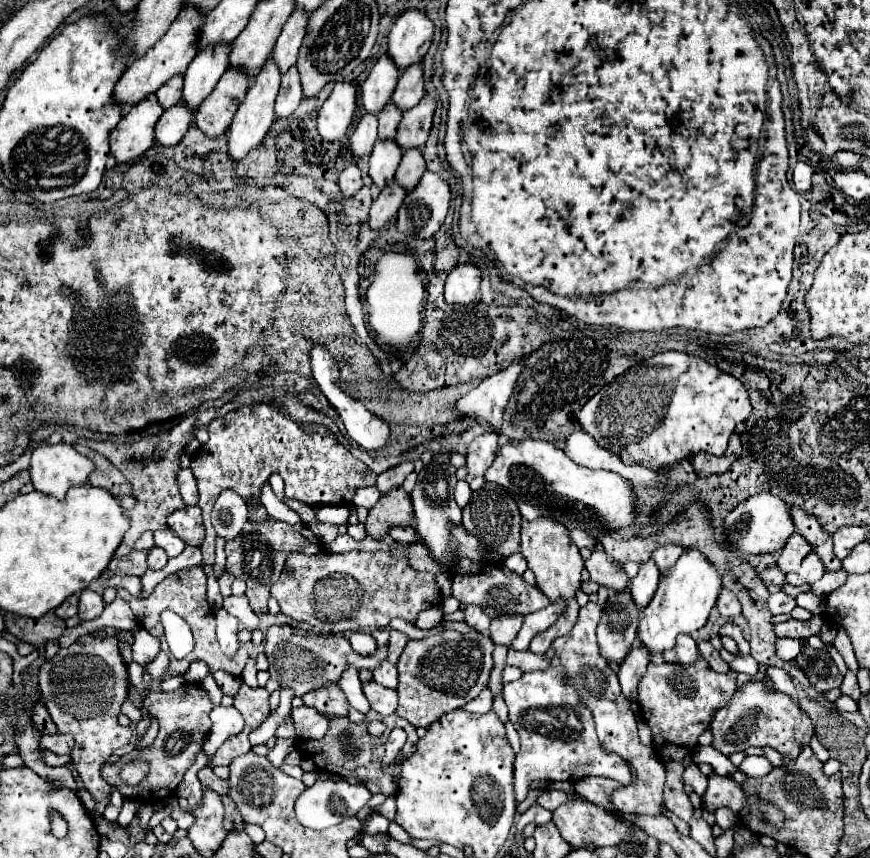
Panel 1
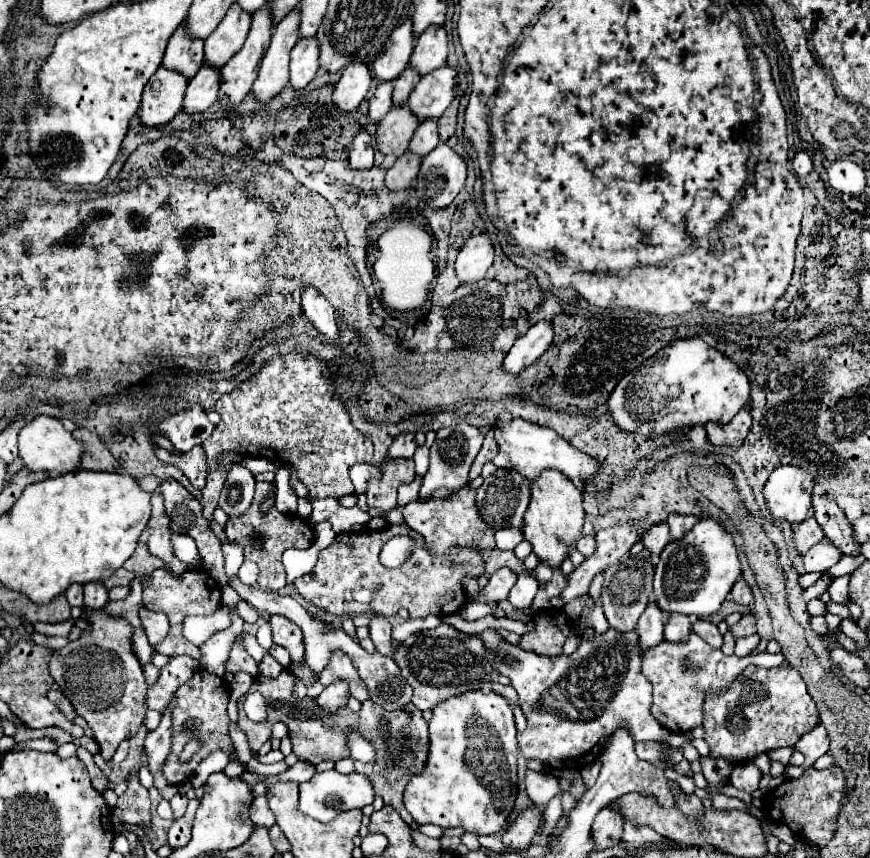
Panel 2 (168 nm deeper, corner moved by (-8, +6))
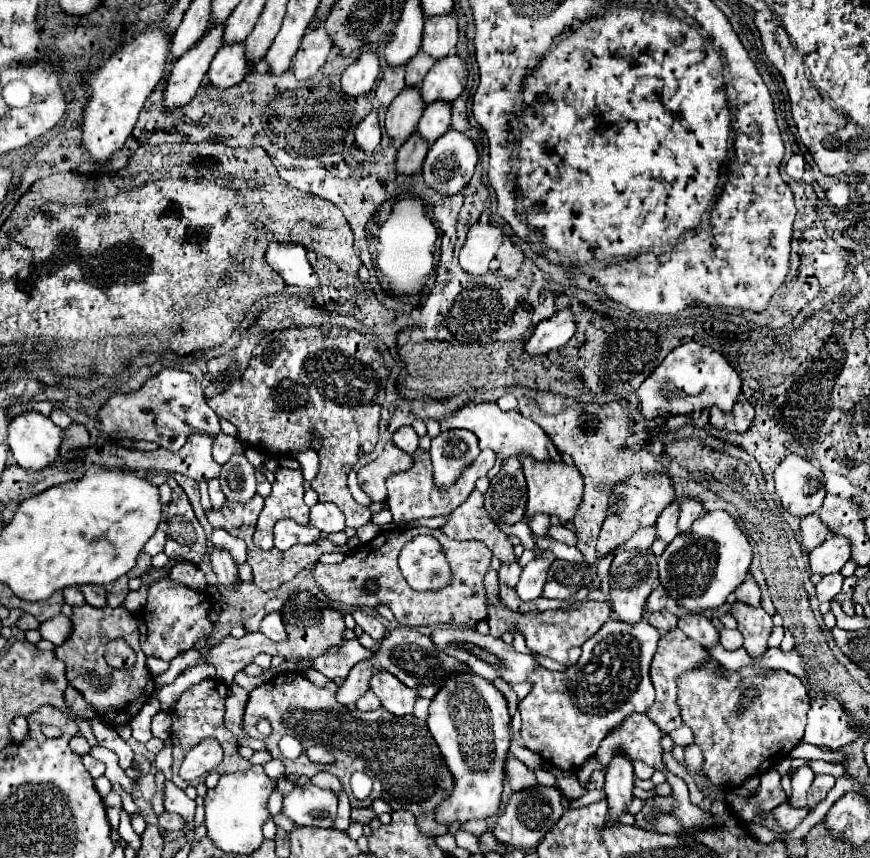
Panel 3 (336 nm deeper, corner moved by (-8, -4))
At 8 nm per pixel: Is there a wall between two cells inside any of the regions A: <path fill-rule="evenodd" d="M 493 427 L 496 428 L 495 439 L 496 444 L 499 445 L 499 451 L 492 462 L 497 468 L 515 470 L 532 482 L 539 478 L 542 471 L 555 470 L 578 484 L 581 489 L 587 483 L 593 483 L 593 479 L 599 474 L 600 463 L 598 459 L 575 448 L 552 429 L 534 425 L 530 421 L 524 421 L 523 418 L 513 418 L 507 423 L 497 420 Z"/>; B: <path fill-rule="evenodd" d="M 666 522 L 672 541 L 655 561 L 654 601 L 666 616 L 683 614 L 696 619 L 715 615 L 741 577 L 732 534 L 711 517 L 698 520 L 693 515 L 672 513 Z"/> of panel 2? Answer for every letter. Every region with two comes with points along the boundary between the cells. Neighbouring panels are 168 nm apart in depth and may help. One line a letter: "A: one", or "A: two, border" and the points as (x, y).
A: one
B: two, border (697, 519), (683, 536), (672, 540)

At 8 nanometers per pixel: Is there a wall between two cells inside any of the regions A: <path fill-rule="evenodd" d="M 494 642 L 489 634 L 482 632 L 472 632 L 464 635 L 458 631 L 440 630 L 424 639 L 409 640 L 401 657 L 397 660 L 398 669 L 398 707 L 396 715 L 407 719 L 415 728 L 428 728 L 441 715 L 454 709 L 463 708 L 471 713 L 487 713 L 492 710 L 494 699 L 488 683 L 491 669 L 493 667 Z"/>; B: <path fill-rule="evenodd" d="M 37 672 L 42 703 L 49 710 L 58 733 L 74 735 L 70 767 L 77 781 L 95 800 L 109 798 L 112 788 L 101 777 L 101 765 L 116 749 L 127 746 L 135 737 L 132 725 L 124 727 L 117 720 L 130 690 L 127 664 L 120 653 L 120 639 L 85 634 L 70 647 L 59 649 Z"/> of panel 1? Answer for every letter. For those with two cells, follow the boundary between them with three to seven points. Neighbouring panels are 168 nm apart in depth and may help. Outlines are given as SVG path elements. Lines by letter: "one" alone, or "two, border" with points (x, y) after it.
A: two, border (488, 686), (475, 696), (462, 707)
B: one

